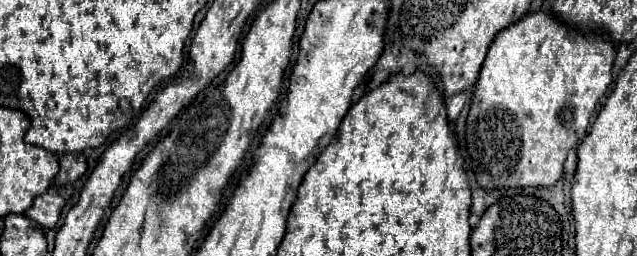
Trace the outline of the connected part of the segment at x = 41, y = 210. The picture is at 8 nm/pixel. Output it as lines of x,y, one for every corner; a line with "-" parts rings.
52,188
44,196
34,198
34,204
30,206
30,210
26,210
26,216
38,222
42,228
54,228
64,204
66,200

